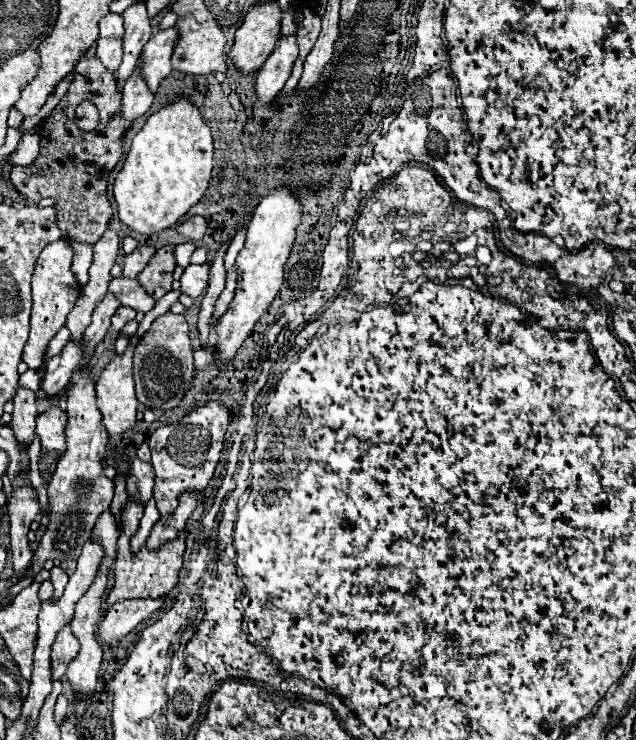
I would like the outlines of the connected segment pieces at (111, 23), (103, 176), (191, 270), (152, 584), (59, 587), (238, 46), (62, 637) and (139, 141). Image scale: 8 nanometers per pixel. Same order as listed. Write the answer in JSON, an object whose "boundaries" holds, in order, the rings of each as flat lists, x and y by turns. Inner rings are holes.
{"boundaries":[[[108,14,100,20,100,36,110,38,110,36,122,36,124,34,124,20,118,14]],[[82,54,72,74,76,80,70,82,68,92,42,126,46,134,42,136,38,160,32,166,14,166,10,182,26,202,38,202,42,198,56,200,58,226,66,240,96,244,112,218,112,206,106,194,108,174,124,154,122,138,128,124,122,118,122,92,116,76,96,56],[82,100,92,100,100,110,100,124,94,132,82,132,74,124,74,110]],[[190,264,180,278,182,292,192,298,198,298,208,286,208,272,210,272,208,264]],[[128,498,124,510,122,510,122,532,120,532,120,538,118,538,118,558,116,558,116,568,114,568,114,574,116,574,116,582,114,582,114,588,110,590,106,602,108,604,116,604,120,600,126,600,126,598,160,598,160,596,166,596,178,582,178,572,182,568,182,556,184,556,184,540,186,540,186,532,182,532,178,538,158,546,156,550,150,550,148,546,142,546,138,552,132,552,130,550,130,538,136,534,138,530,138,524,140,524,140,518,142,518,142,512,144,512,144,506,136,500,136,498]],[[54,568,54,570,52,570,52,584,54,584,54,594,52,594,52,598,50,598,52,602,54,602,54,600,58,600,58,598,62,596,66,582,68,582,68,574,66,574,62,568]],[[260,2,248,10,228,54,242,72,256,72,262,68,280,38,280,20,282,10,278,2]],[[64,626,58,634,56,640,52,644,52,680,60,680,66,674,68,664,76,658,80,650,80,644,76,640,76,636,72,634,70,626]],[[186,98,164,106,158,114,152,114,146,126,134,136,132,148,126,156,122,170,114,180,114,200,120,222,140,234,156,234,174,226,206,192,212,174,212,134,200,116,200,110]]]}

